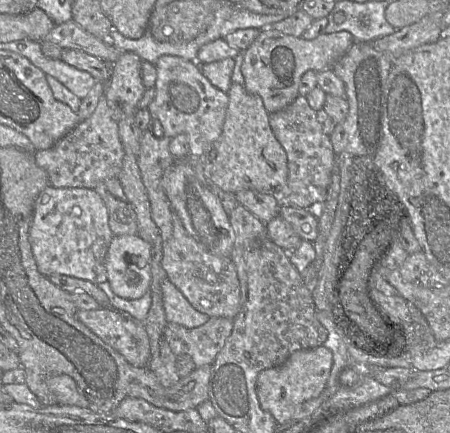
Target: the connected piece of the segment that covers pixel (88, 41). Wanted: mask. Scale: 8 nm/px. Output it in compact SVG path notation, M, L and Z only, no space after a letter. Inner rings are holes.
M72 19L60 25L55 25L46 35L44 41L57 44L63 49L83 51L101 59L109 65L114 64L121 53L112 44L108 44L104 40L85 31Z

